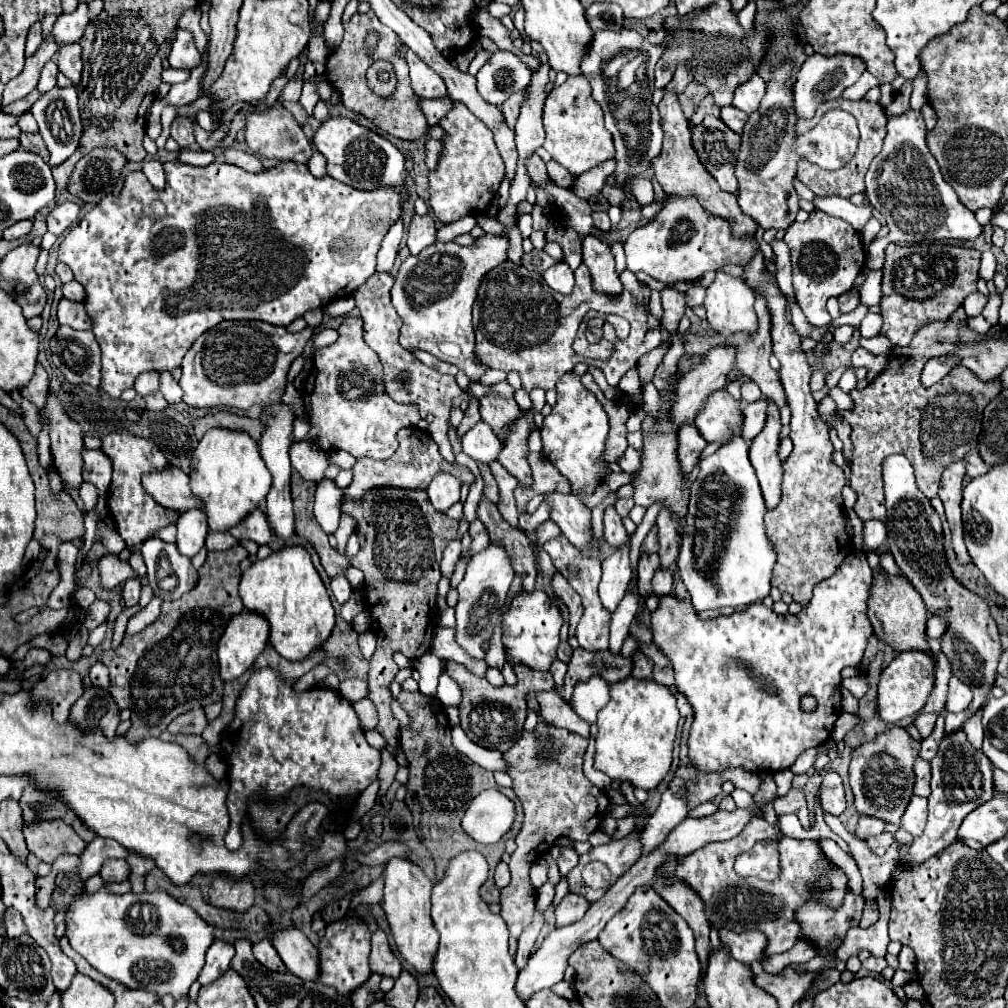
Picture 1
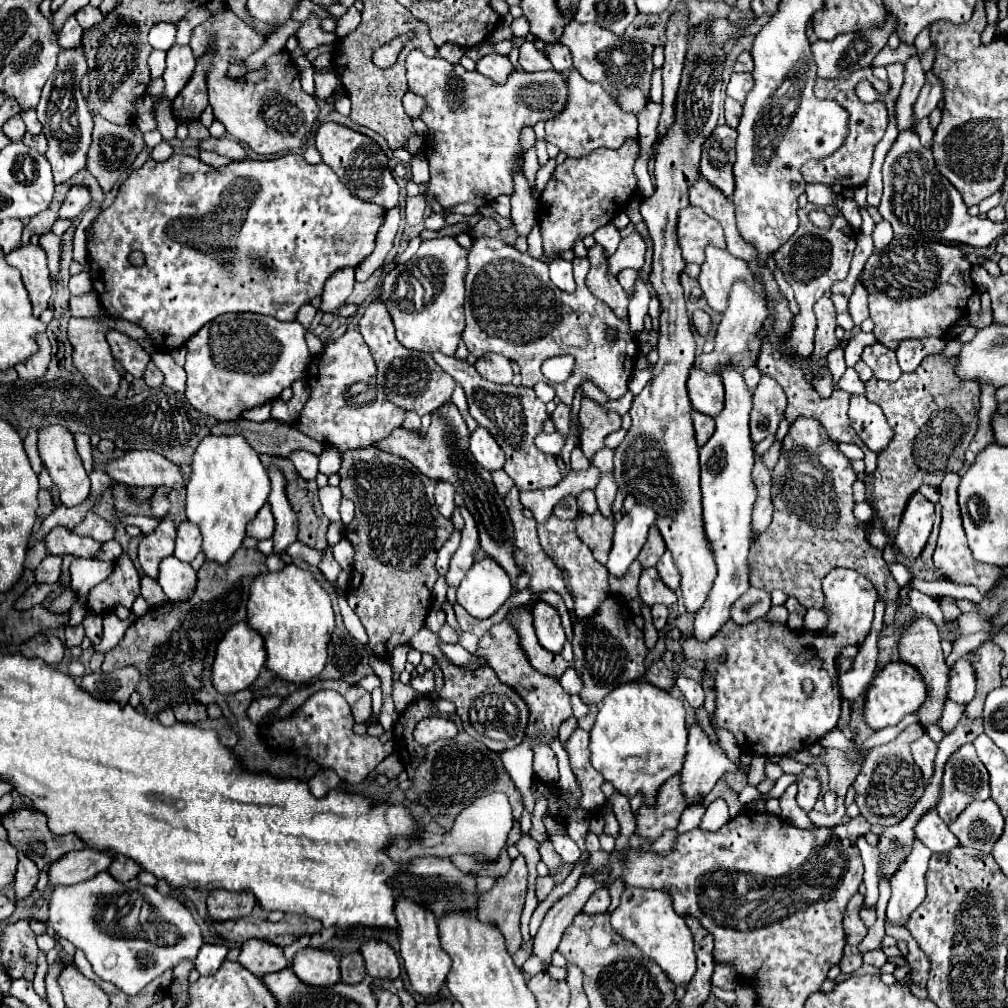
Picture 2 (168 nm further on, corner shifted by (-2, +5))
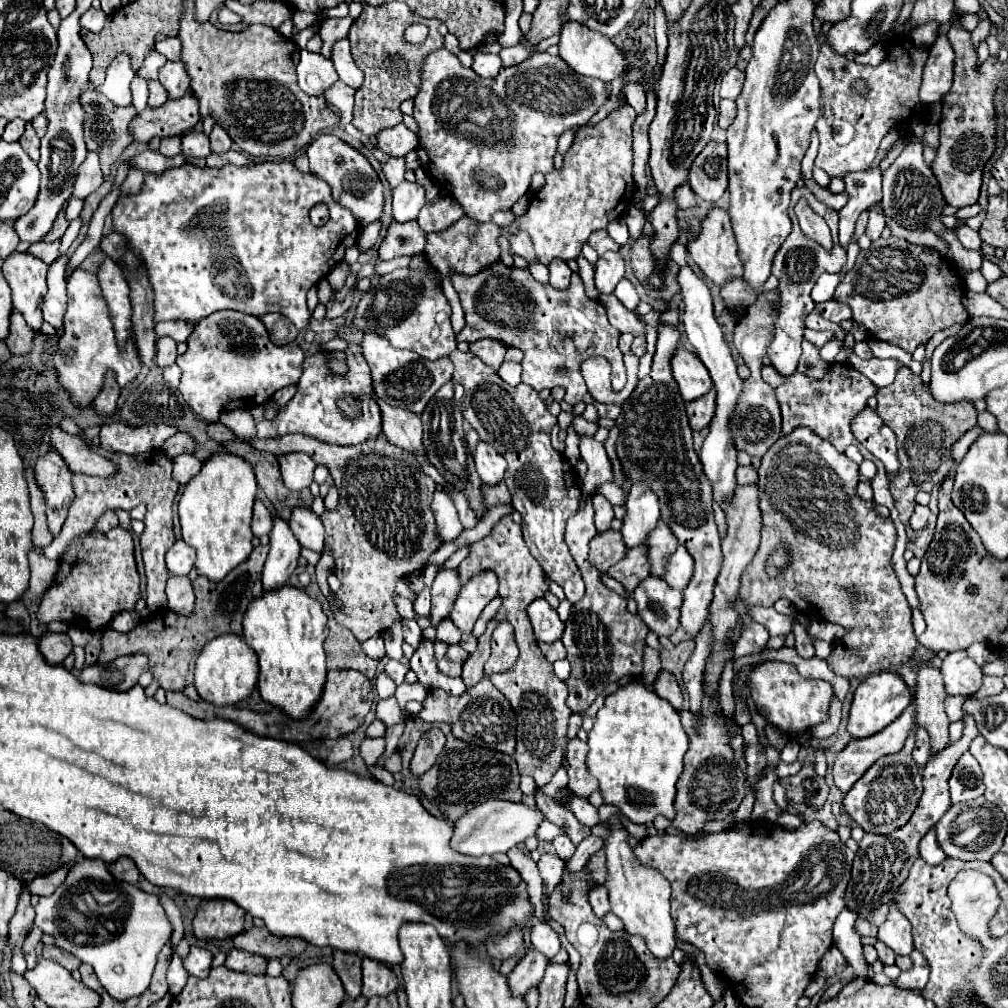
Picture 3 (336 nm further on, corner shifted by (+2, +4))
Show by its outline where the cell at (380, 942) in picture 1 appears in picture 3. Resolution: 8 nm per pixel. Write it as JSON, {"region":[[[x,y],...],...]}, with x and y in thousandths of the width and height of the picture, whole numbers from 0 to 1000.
{"region":[[[359,951],[359,987],[361,989],[371,989],[371,987],[385,987],[393,983],[395,979],[395,969],[391,967],[389,961],[381,959],[377,953],[369,951]]]}

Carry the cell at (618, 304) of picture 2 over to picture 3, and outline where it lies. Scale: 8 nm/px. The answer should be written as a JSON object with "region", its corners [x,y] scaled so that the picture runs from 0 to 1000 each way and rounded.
{"region":[[[595,291],[593,293],[593,299],[601,305],[603,309],[603,318],[615,328],[615,330],[627,330],[629,334],[631,332],[639,332],[639,324],[635,322],[635,318],[629,314],[629,311],[625,311],[609,291],[605,293],[599,293]]]}

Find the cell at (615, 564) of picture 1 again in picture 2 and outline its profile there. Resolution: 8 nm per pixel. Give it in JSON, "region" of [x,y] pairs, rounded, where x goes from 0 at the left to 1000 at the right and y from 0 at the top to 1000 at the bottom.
{"region":[[[633,498],[625,508],[617,512],[615,518],[611,518],[609,542],[605,546],[605,554],[601,560],[605,569],[619,571],[623,567],[623,562],[637,546],[649,516],[651,516],[651,508],[645,502]]]}

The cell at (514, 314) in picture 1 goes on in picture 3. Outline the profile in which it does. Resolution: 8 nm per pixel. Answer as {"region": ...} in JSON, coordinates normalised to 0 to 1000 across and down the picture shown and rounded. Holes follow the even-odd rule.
{"region":[[[498,259],[486,261],[482,263],[478,269],[474,269],[472,273],[448,273],[448,281],[452,291],[456,293],[458,299],[458,307],[462,313],[462,324],[454,330],[454,338],[462,338],[462,340],[470,340],[474,336],[492,336],[498,338],[502,344],[514,344],[520,348],[520,356],[518,356],[518,378],[526,384],[530,384],[532,388],[542,386],[550,386],[550,384],[560,384],[562,392],[560,398],[569,402],[573,398],[579,400],[589,400],[591,396],[583,390],[581,380],[575,372],[565,372],[563,370],[575,370],[575,360],[587,352],[599,352],[605,362],[607,362],[607,386],[609,388],[617,388],[621,382],[621,366],[617,360],[617,348],[613,346],[613,334],[615,328],[611,328],[603,316],[601,316],[601,307],[597,305],[595,299],[585,297],[579,291],[579,281],[575,277],[573,271],[567,271],[567,279],[565,285],[560,289],[552,289],[546,283],[540,283],[536,279],[532,279],[528,275],[528,271],[524,267],[516,267],[516,265],[502,265]],[[554,364],[563,364],[563,370],[560,374],[556,374],[552,370]]]}

